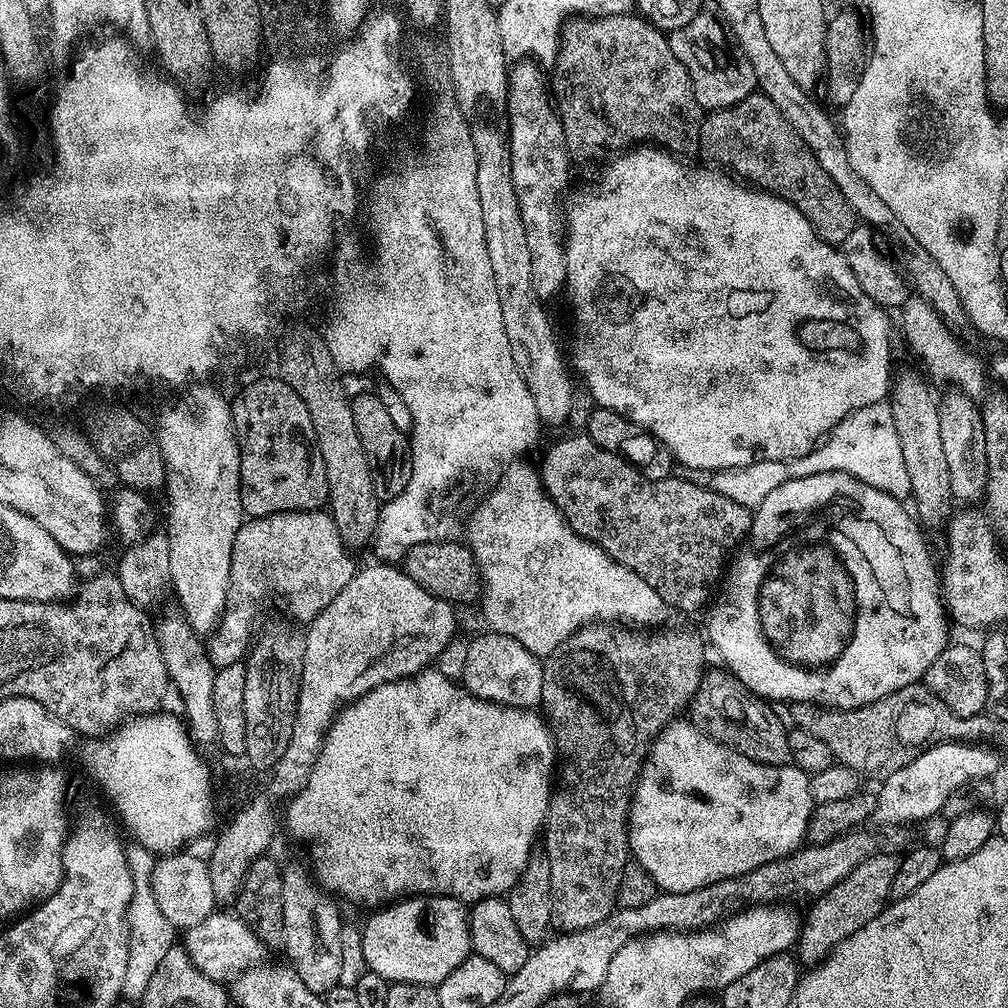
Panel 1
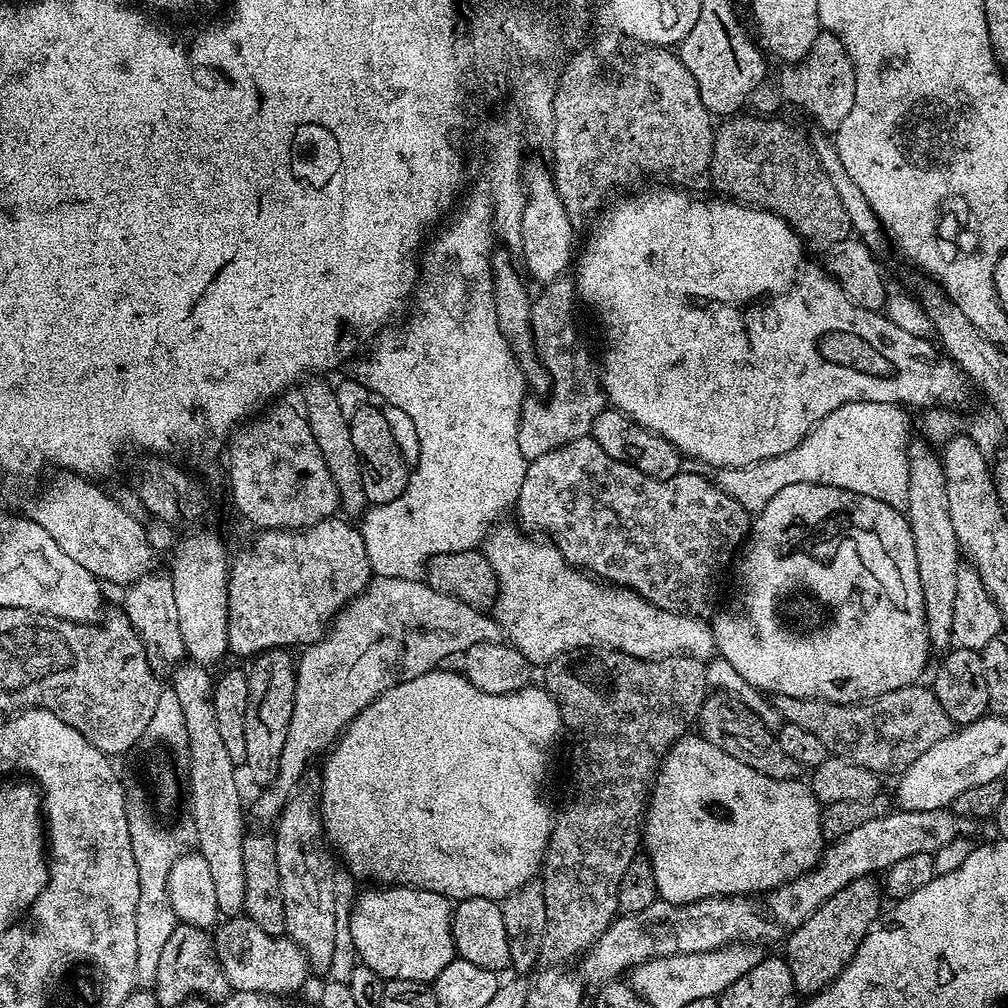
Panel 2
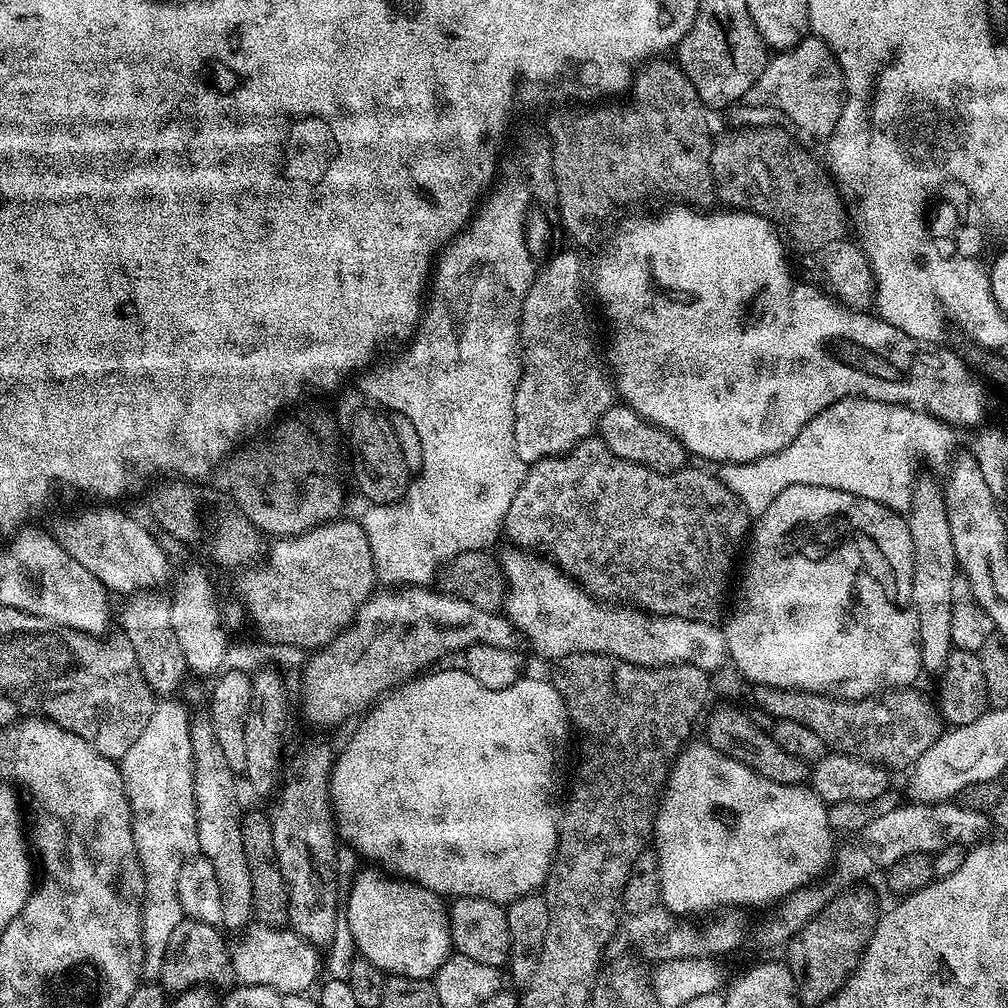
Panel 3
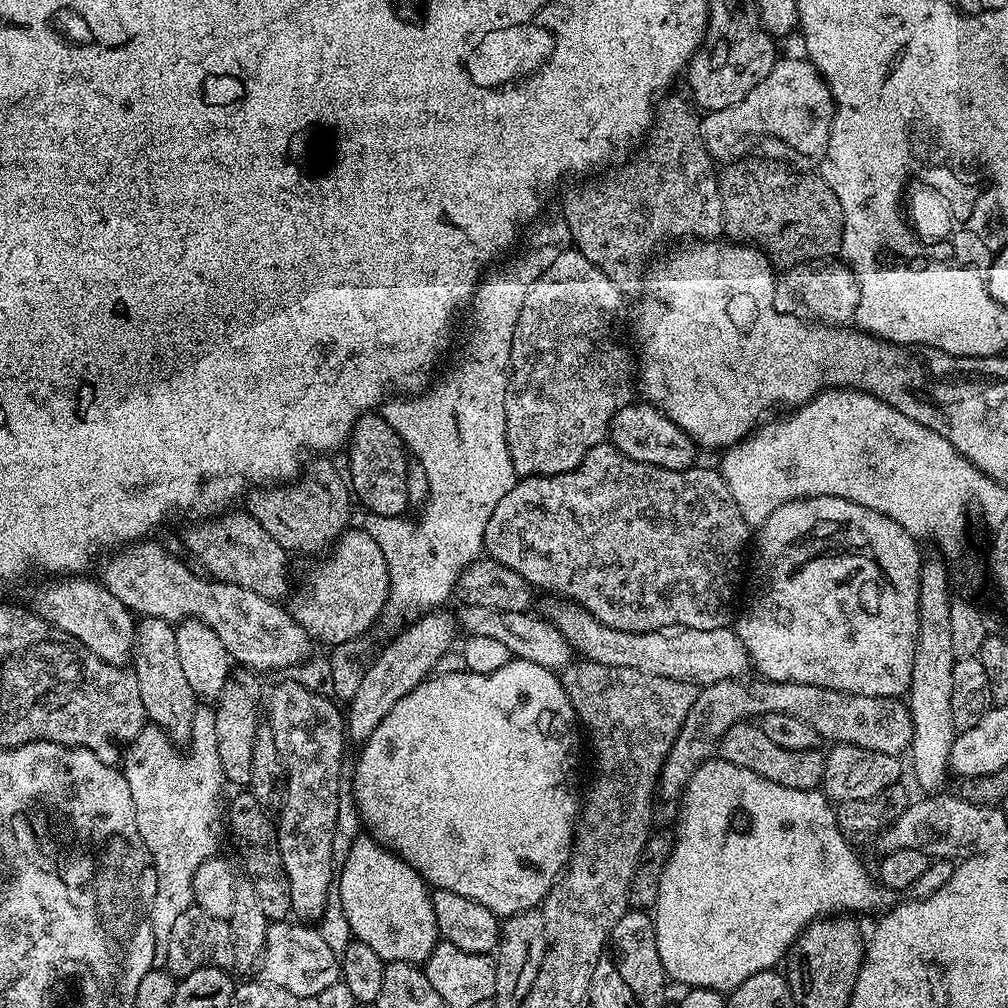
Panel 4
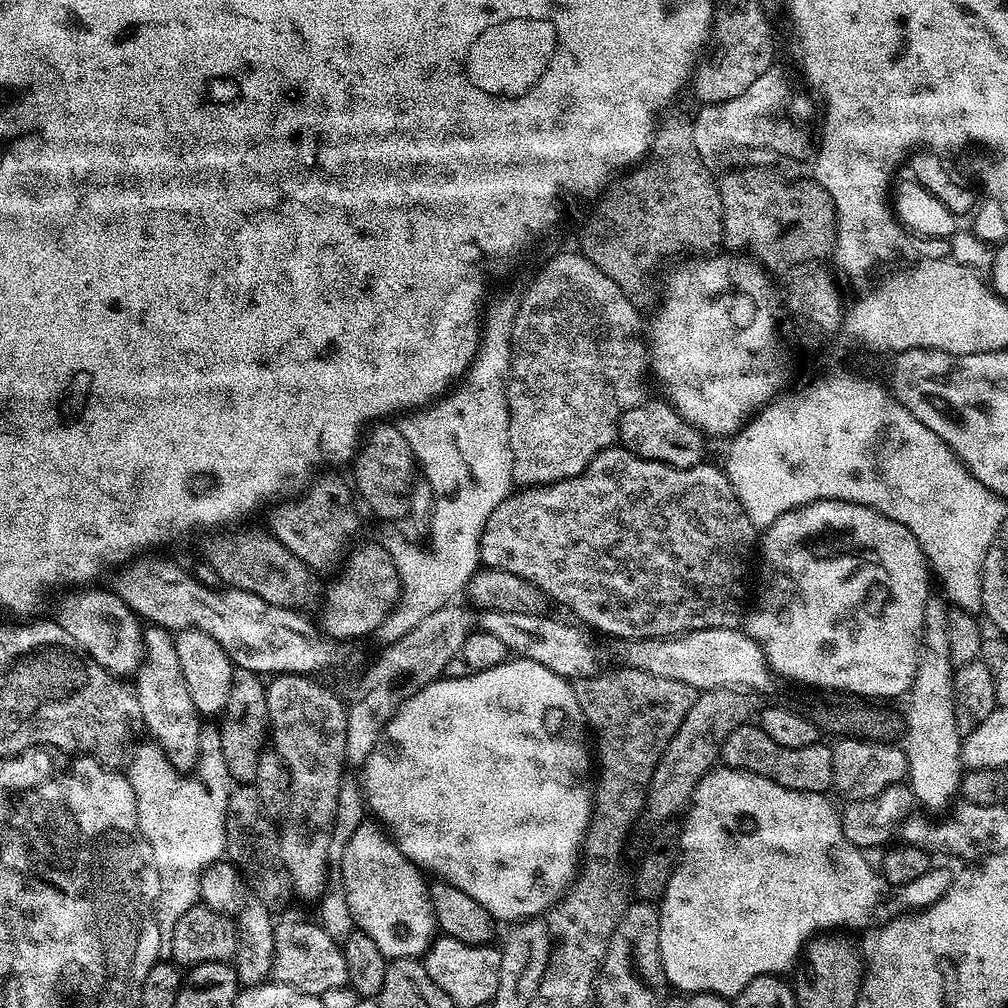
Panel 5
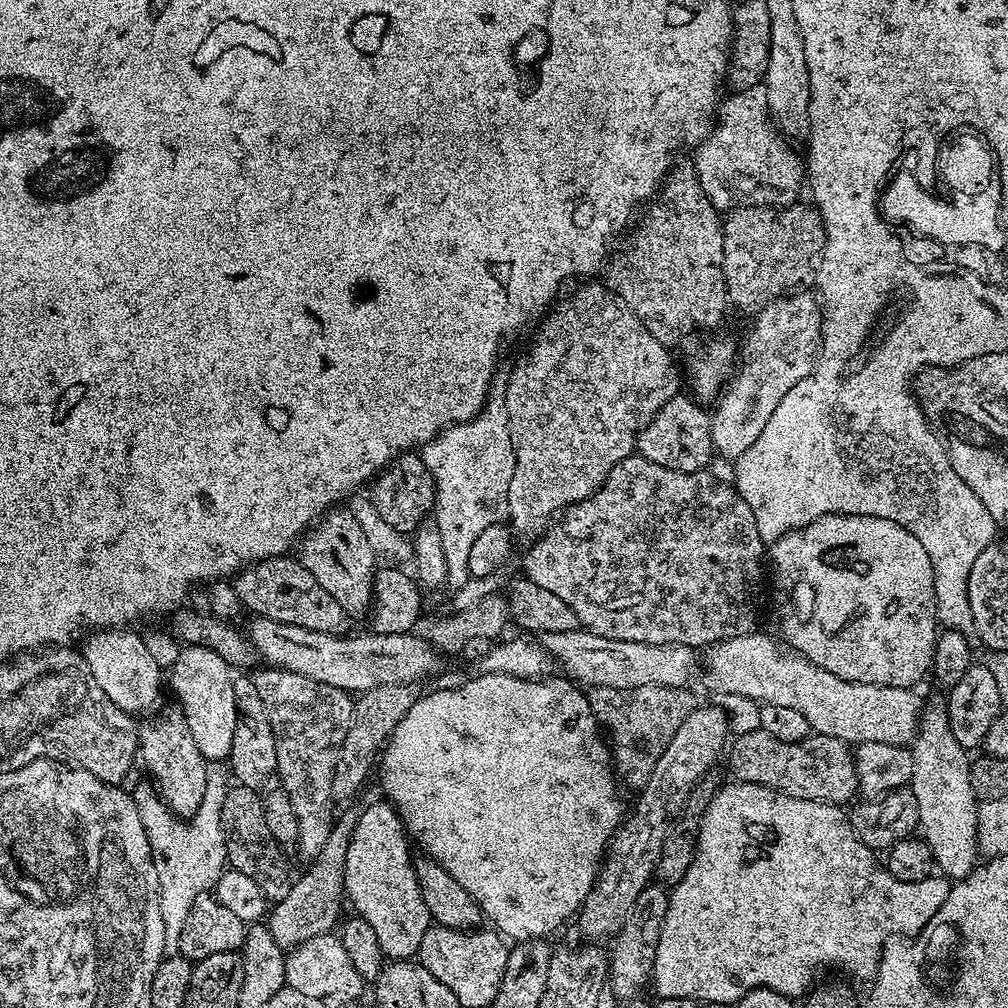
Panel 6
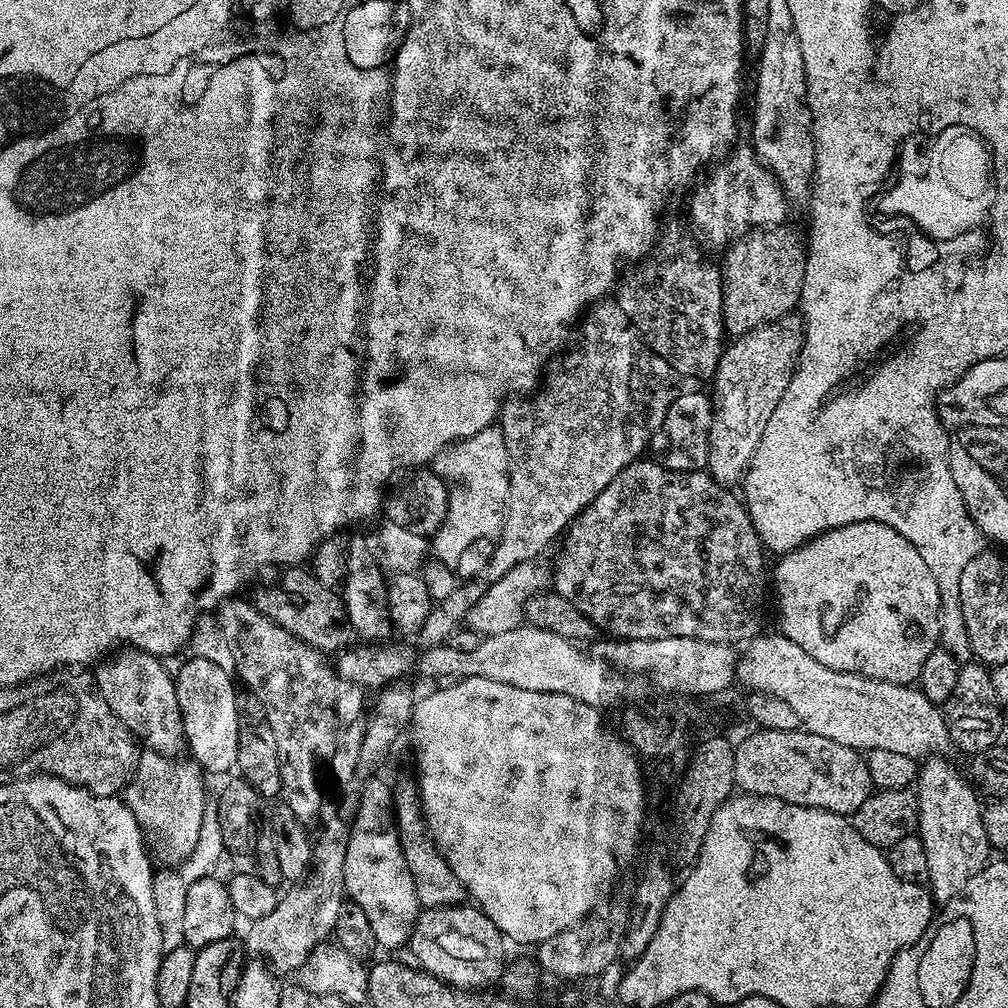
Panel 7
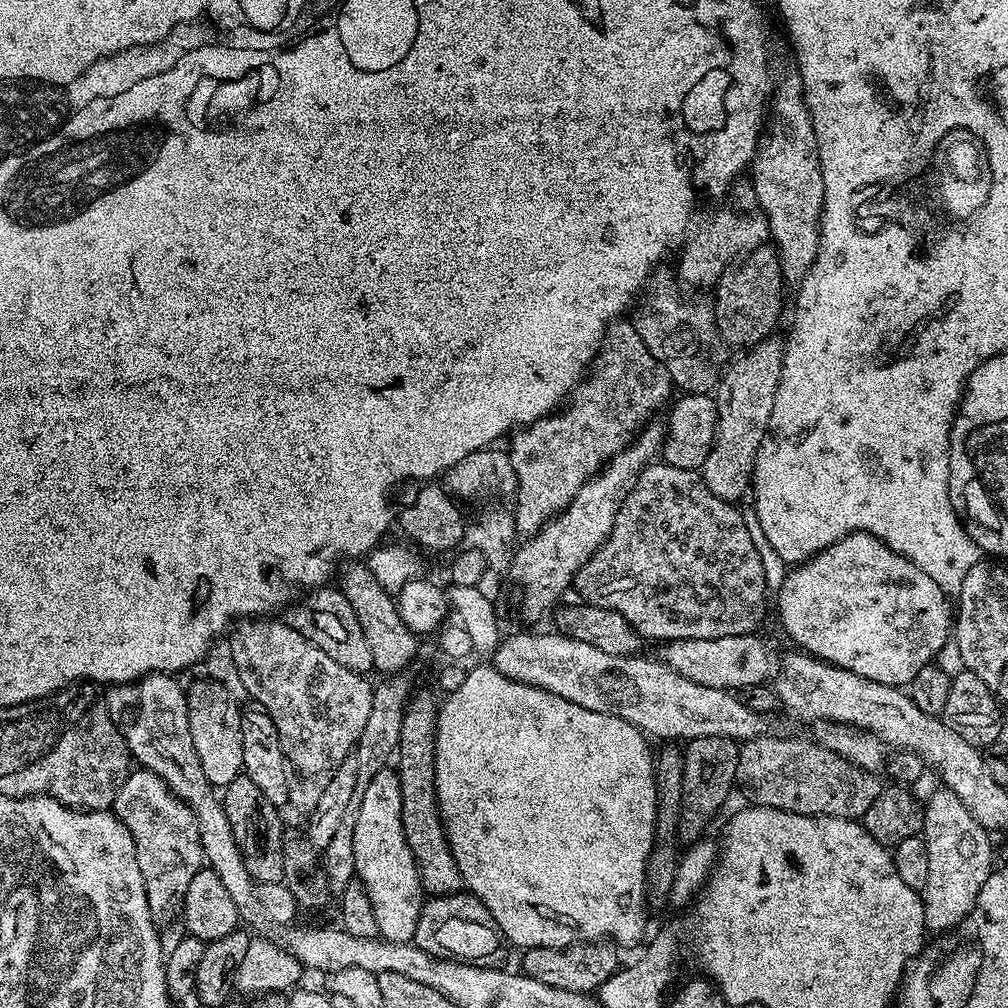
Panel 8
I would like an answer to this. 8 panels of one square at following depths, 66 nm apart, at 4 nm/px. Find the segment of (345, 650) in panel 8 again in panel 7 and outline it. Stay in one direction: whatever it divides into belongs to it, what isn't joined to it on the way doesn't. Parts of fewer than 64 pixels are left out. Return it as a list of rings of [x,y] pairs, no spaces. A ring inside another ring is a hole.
[[[288,566],[283,569],[280,576],[280,584],[273,588],[260,588],[254,595],[256,609],[266,618],[270,618],[278,626],[282,626],[290,634],[294,634],[299,640],[311,645],[317,650],[329,648],[333,654],[339,654],[349,647],[354,640],[354,633],[348,615],[344,609],[344,603],[311,571],[300,566]]]

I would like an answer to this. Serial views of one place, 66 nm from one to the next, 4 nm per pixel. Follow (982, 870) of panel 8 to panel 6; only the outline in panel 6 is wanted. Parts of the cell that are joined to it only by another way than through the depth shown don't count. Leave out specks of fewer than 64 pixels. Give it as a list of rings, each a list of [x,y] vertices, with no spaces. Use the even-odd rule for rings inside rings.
[[[943,695],[934,697],[921,707],[920,723],[916,726],[910,747],[914,758],[910,787],[918,802],[919,835],[930,846],[935,867],[945,877],[960,880],[969,876],[978,863],[978,801],[970,786],[970,756],[958,738],[954,738],[954,730],[950,730],[948,706]]]

